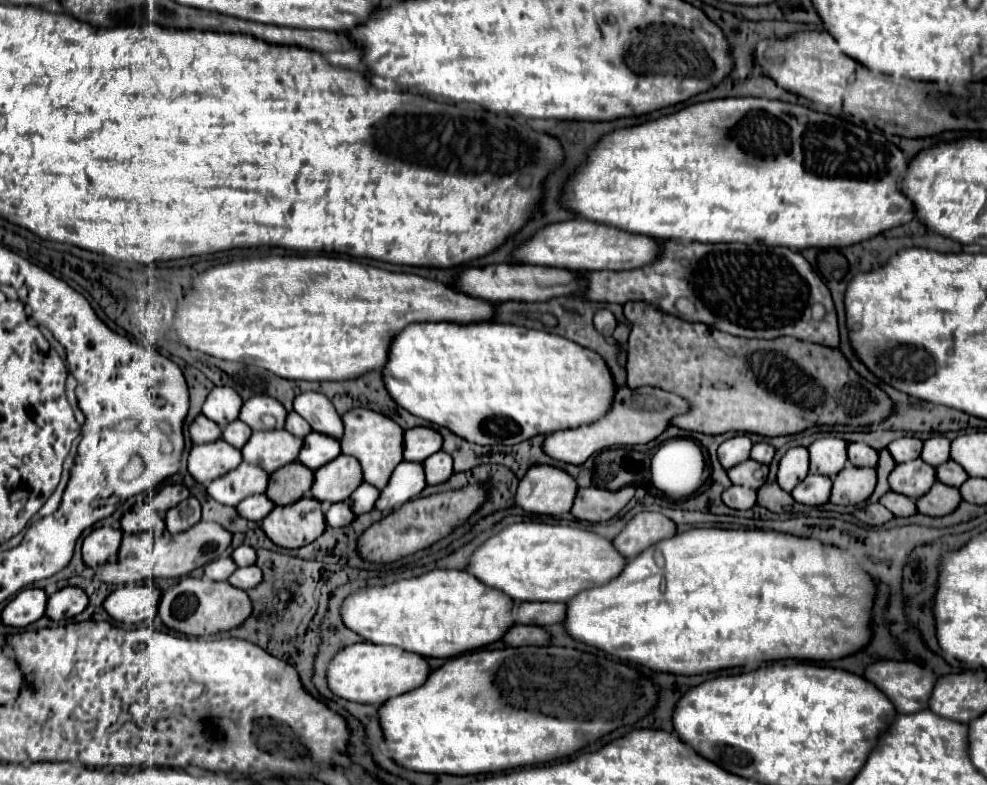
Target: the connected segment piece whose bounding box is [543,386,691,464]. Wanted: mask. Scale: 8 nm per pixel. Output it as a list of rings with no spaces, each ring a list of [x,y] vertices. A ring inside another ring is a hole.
[[[623,386],[617,390],[613,408],[607,412],[607,416],[603,416],[601,420],[597,420],[593,424],[553,432],[551,436],[547,436],[543,448],[555,460],[569,462],[569,464],[583,464],[591,454],[601,452],[601,450],[607,450],[613,446],[647,444],[647,442],[655,440],[669,428],[669,422],[675,416],[685,414],[689,410],[691,410],[691,404],[673,392],[665,392],[661,388],[651,388],[651,386],[643,386],[637,390]],[[655,408],[663,408],[663,410],[655,410]]]

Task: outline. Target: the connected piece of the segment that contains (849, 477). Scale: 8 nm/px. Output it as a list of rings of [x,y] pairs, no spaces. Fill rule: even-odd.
[[[851,464],[843,468],[843,472],[837,474],[833,480],[833,492],[831,492],[831,502],[841,504],[841,506],[855,506],[865,502],[877,484],[877,474],[875,470],[859,470]]]

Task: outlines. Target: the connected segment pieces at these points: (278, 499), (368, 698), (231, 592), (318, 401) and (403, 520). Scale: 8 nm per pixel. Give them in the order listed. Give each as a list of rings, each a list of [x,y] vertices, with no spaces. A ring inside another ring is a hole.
[[[293,462],[291,466],[283,466],[269,476],[267,496],[277,506],[289,506],[301,500],[313,486],[313,470],[307,470],[301,462]]]
[[[361,642],[355,646],[343,648],[329,664],[327,682],[333,694],[359,702],[359,704],[375,704],[381,706],[389,698],[395,698],[397,694],[411,692],[421,686],[423,680],[427,680],[431,668],[427,660],[419,654],[405,652],[397,646],[377,646],[371,642]]]
[[[183,578],[177,586],[163,592],[161,604],[159,604],[159,618],[163,624],[175,632],[187,634],[187,636],[205,636],[205,634],[217,634],[227,632],[237,626],[241,626],[251,616],[251,600],[247,592],[231,586],[229,582],[213,582],[213,580],[199,580],[199,578]],[[231,602],[241,602],[239,608],[233,608]]]
[[[303,392],[295,398],[295,412],[301,414],[315,432],[337,440],[343,436],[343,420],[327,396],[319,392]]]
[[[467,484],[459,490],[449,490],[441,494],[431,494],[425,498],[415,498],[403,504],[399,510],[391,512],[389,516],[381,518],[379,522],[371,524],[359,536],[359,556],[367,562],[375,564],[389,564],[397,562],[405,556],[411,556],[419,550],[425,550],[437,544],[441,538],[449,536],[455,528],[463,526],[473,512],[477,512],[487,502],[487,488],[483,484]]]

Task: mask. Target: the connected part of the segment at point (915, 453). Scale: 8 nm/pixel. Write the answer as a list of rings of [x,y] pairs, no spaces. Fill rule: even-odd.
[[[913,436],[897,438],[895,442],[889,444],[889,452],[891,452],[891,456],[893,456],[893,460],[897,464],[911,462],[911,460],[919,458],[921,456],[921,448],[923,448],[923,440],[913,438]]]

